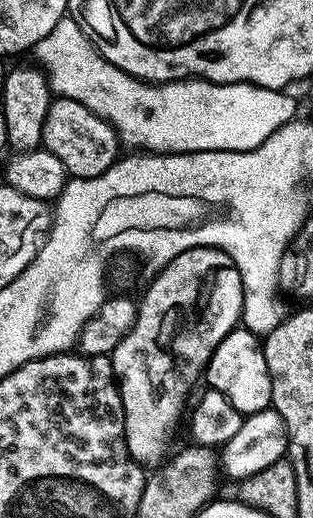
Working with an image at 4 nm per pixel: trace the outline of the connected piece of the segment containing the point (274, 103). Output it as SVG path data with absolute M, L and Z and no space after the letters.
M69 16L61 18L36 44L32 51L38 57L37 65L46 75L51 91L59 98L71 98L84 108L96 112L116 133L123 147L134 146L138 152L155 154L191 154L197 150L251 150L272 132L276 132L285 122L295 121L294 102L286 90L269 90L263 86L253 86L251 82L207 82L205 80L183 80L155 84L134 78L128 72L116 68L90 42L90 37L78 27L78 22Z

